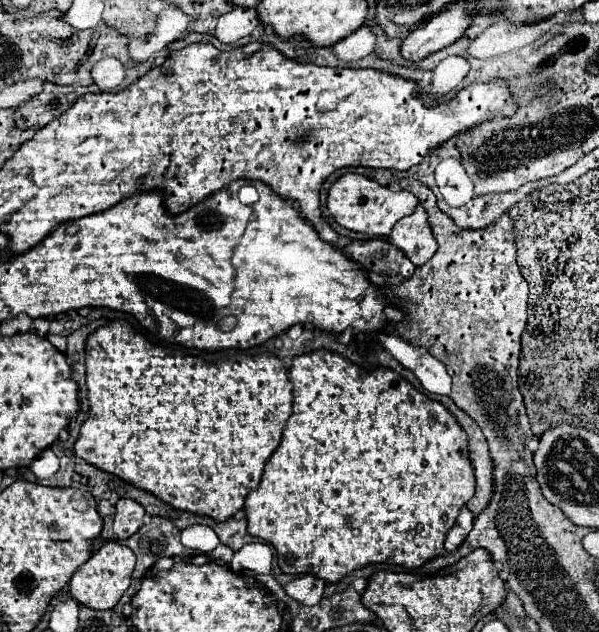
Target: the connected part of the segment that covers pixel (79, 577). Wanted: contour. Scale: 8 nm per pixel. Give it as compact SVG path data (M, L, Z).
M105 540L103 546L99 550L95 550L89 556L89 560L83 566L79 566L79 570L73 574L73 578L69 582L69 594L79 604L85 604L85 606L91 606L97 610L111 608L119 602L123 592L129 588L133 566L135 566L135 554L127 546L123 546L115 540Z

